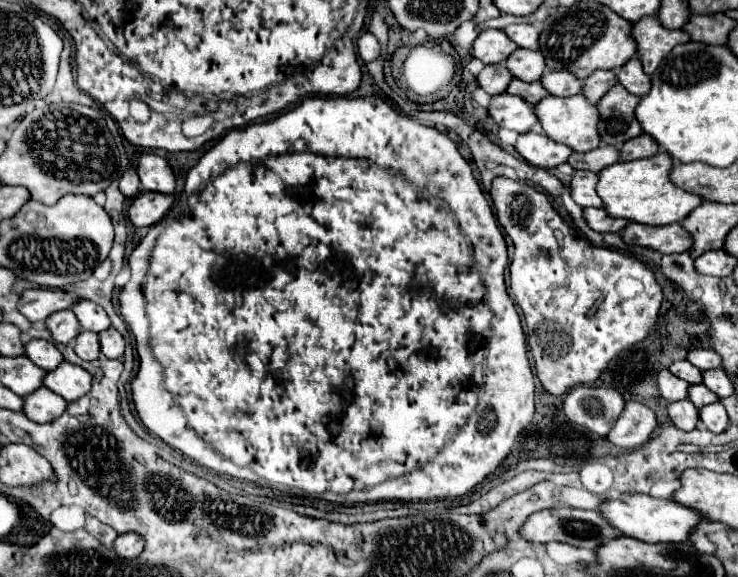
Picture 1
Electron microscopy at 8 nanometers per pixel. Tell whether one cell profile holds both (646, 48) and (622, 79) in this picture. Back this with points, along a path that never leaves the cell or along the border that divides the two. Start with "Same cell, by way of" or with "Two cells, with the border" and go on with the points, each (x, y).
Two cells, with the border (636, 56), (639, 58), (640, 64), (643, 66), (643, 71), (647, 75), (651, 76)

